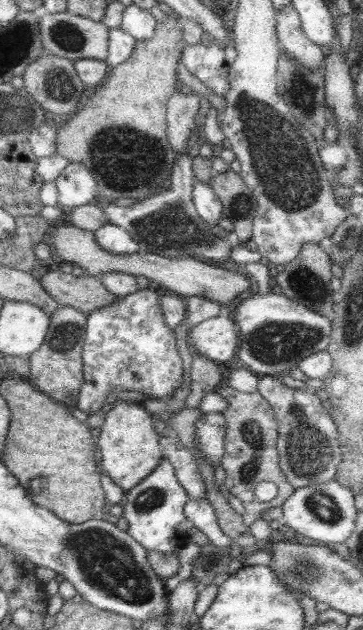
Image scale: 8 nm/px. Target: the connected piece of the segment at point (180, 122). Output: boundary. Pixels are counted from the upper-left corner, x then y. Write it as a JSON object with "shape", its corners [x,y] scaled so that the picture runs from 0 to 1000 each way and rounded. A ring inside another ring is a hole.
{"shape":[[[510,141],[468,149],[457,160],[455,192],[463,195],[463,224],[488,244],[507,240],[518,211],[534,202],[534,183],[551,168],[548,149]]]}

